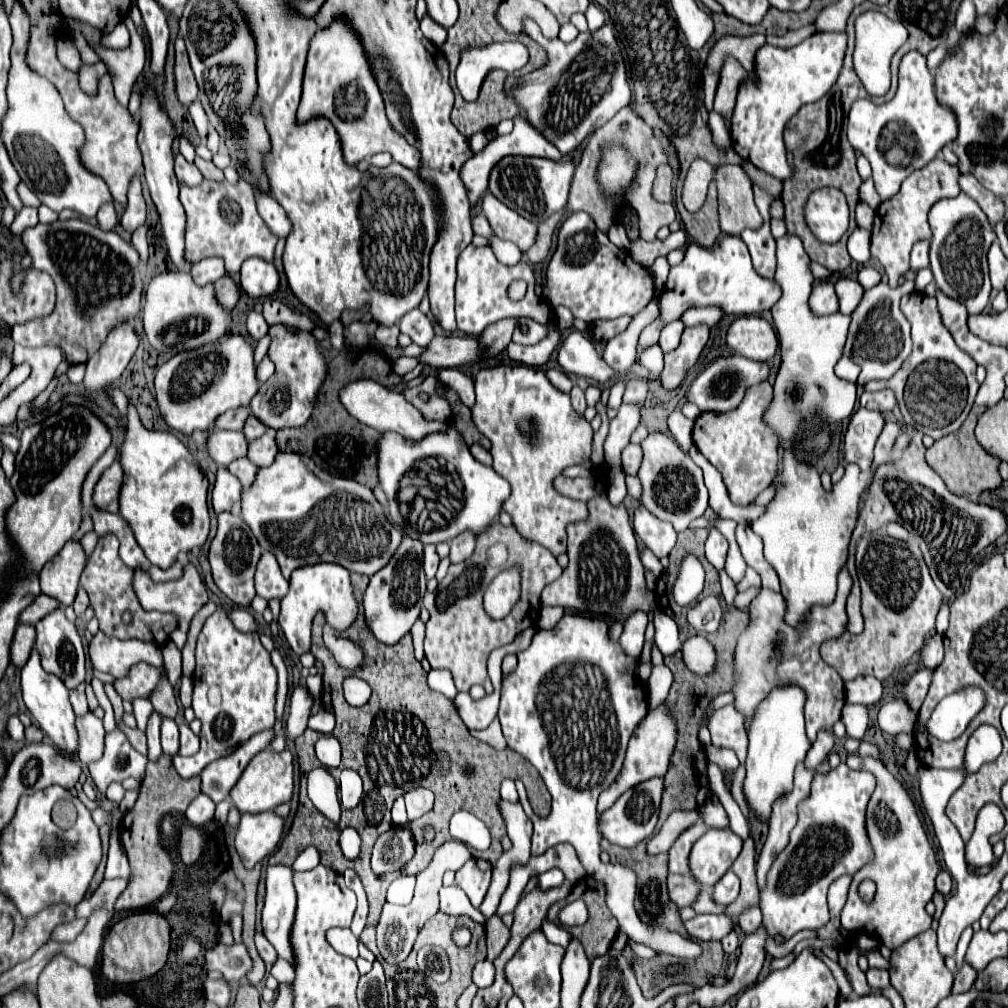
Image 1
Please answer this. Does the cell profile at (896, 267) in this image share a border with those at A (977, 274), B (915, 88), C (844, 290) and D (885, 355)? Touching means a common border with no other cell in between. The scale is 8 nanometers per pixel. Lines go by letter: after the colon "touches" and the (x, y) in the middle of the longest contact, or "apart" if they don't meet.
A: touches (931, 207)
B: touches (908, 176)
C: apart
D: touches (891, 287)

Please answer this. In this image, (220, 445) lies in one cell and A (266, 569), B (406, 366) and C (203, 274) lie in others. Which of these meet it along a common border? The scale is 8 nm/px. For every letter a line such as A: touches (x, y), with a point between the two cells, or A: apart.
A: apart
B: apart
C: apart

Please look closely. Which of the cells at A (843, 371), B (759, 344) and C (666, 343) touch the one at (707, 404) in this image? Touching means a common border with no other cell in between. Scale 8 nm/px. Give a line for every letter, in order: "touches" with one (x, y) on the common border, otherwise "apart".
A: apart
B: touches (747, 358)
C: apart

